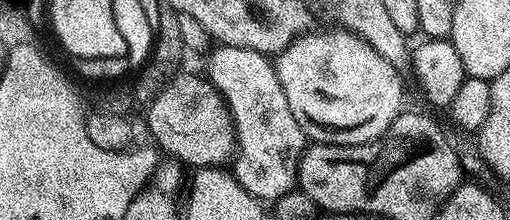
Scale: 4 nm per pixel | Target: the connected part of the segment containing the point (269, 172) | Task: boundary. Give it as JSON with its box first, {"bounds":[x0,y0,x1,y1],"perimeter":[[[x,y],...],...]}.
{"bounds":[206,44,306,202],"perimeter":[[[229,44],[213,49],[208,56],[206,76],[224,100],[236,132],[231,175],[255,200],[271,202],[282,198],[282,194],[297,187],[296,167],[306,147],[305,125],[301,117],[290,110],[275,63],[265,53]]]}

